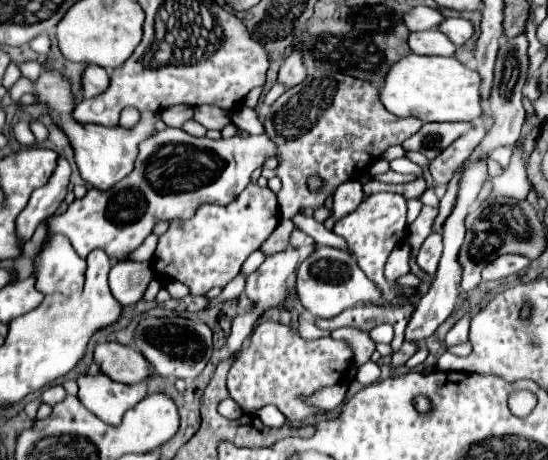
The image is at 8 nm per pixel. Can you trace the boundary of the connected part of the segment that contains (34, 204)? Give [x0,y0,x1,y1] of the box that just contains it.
[16,155,72,241]

